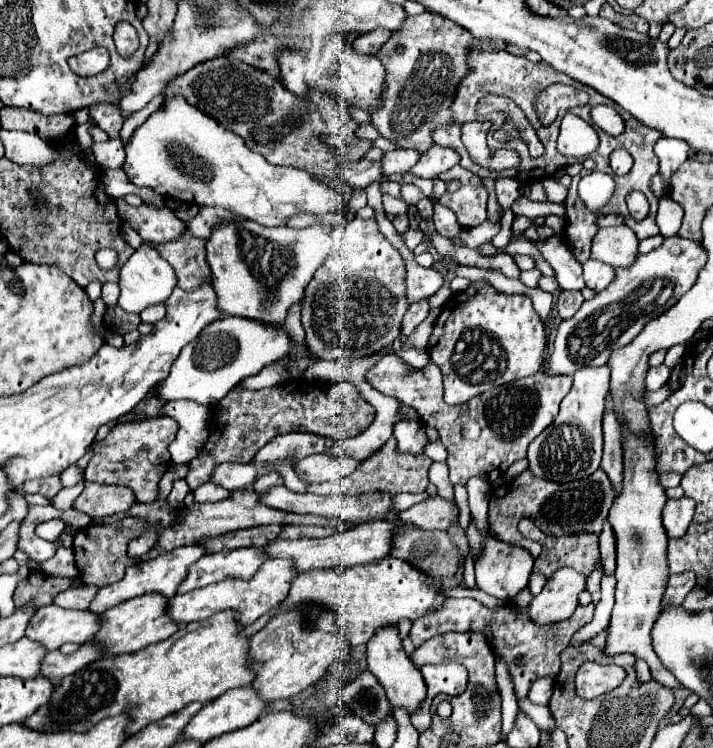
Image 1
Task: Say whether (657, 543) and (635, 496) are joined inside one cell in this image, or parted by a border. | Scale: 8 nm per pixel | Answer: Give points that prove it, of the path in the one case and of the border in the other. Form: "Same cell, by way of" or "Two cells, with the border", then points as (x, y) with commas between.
Same cell, by way of (648, 522)

